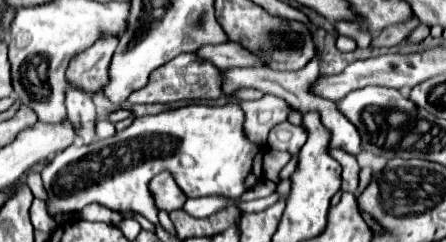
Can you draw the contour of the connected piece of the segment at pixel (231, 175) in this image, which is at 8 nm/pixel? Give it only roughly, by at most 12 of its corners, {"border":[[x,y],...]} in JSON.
{"border":[[184,106],[70,146],[50,216],[98,202],[158,222],[150,180],[238,198],[264,152],[244,112]]}

